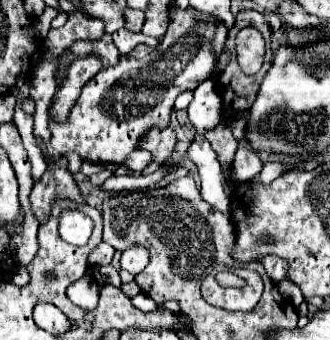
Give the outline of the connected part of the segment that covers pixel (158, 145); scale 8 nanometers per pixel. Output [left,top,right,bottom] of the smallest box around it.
[139,127,177,175]

